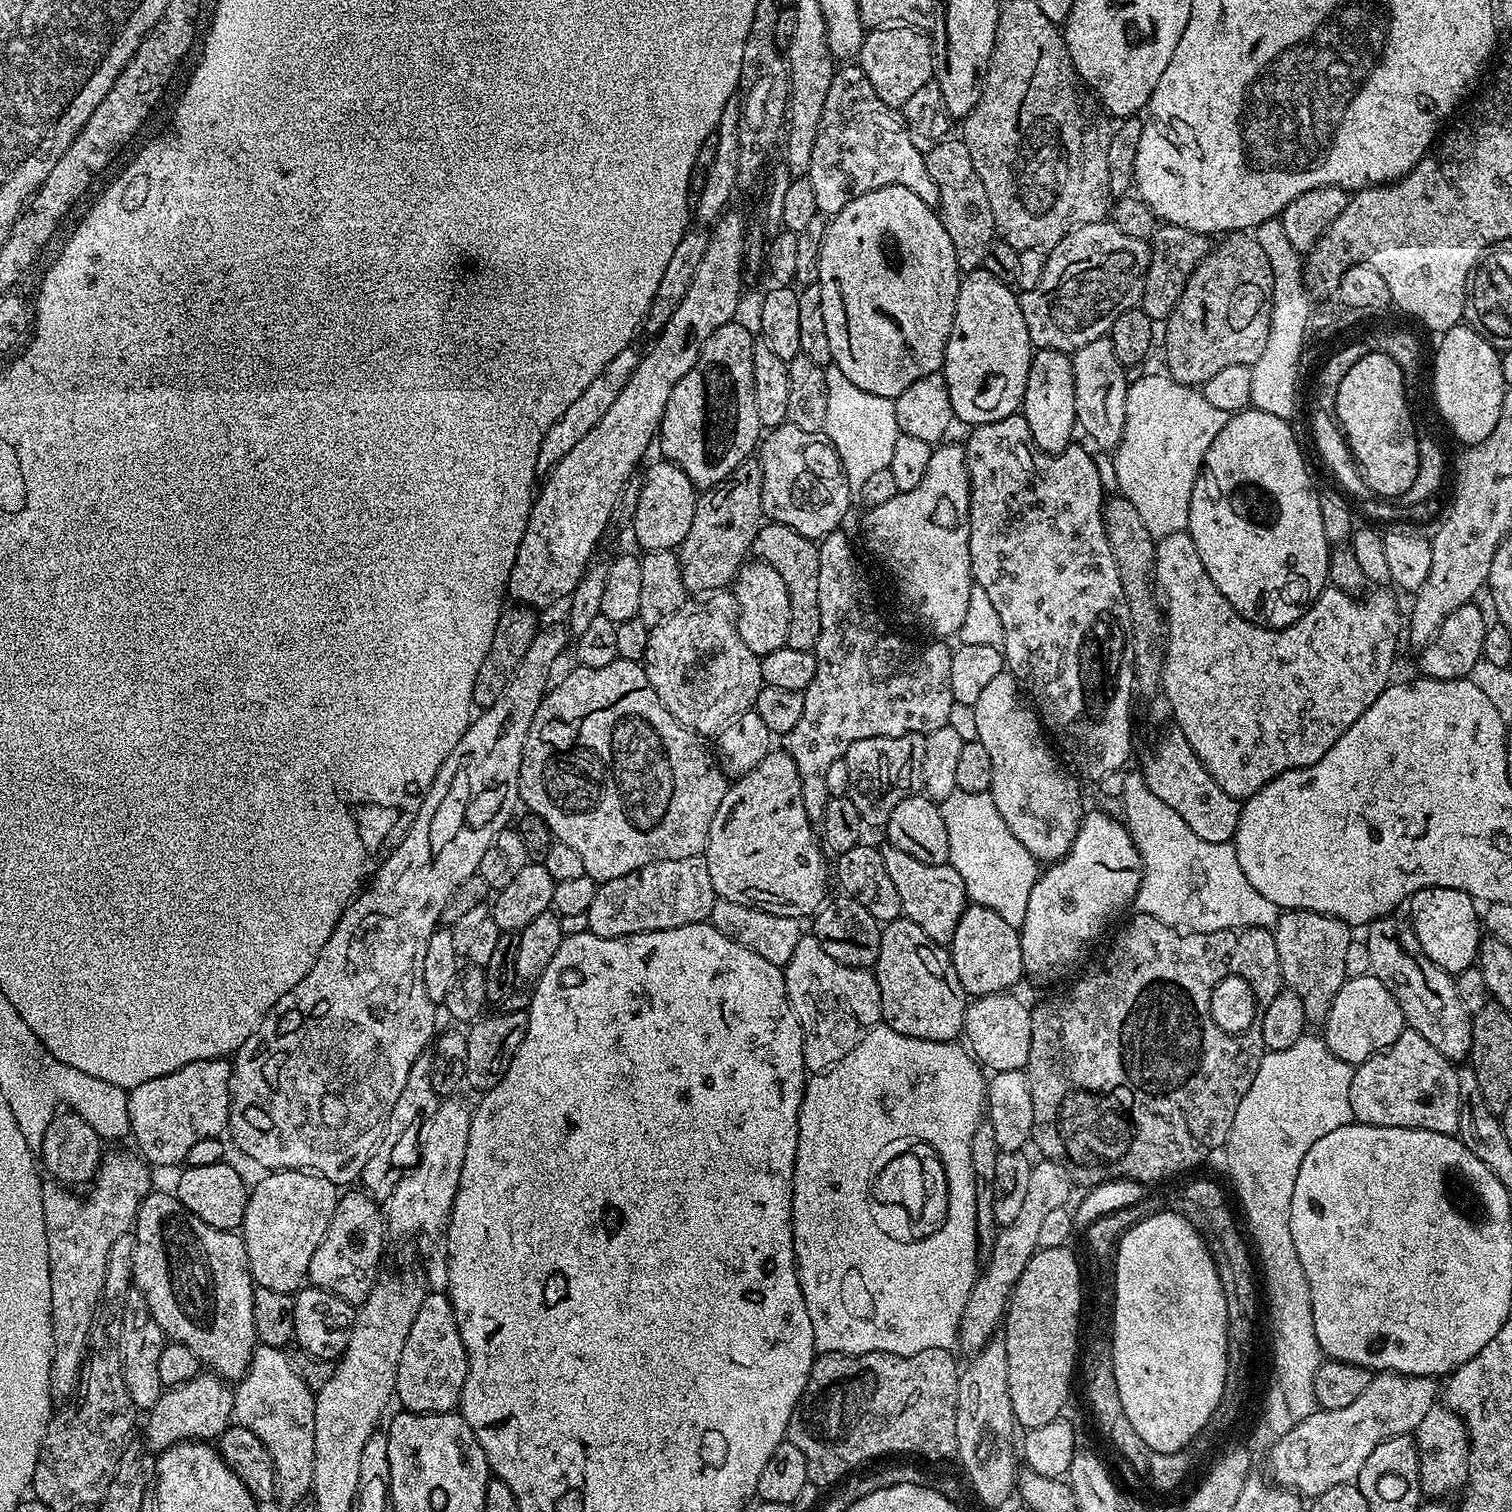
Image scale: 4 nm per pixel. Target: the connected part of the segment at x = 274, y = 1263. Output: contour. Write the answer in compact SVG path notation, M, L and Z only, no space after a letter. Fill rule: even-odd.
M272 1170L265 1176L268 1177L257 1188L253 1187L249 1191L242 1225L248 1269L251 1270L253 1281L259 1287L295 1294L305 1287L310 1270L310 1258L314 1258L314 1250L318 1250L318 1242L322 1242L330 1226L330 1218L336 1209L338 1188L324 1176L303 1170Z

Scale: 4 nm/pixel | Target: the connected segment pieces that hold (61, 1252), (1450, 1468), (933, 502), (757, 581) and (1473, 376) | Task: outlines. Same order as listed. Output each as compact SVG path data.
M135 1151L129 1152L108 1152L103 1153L100 1161L100 1171L96 1173L95 1180L92 1181L88 1192L85 1196L79 1196L79 1191L69 1190L65 1185L51 1179L45 1179L40 1186L42 1194L42 1214L44 1215L44 1225L46 1226L46 1242L48 1243L48 1257L50 1258L50 1306L52 1307L52 1365L50 1366L50 1382L52 1383L52 1398L56 1402L64 1402L69 1399L76 1391L76 1385L79 1384L81 1375L84 1371L84 1362L86 1359L86 1349L88 1346L88 1336L92 1332L92 1322L96 1319L96 1309L100 1307L100 1295L102 1286L106 1278L108 1261L113 1255L112 1247L115 1246L116 1240L120 1240L124 1235L133 1231L136 1223L136 1212L140 1208L140 1203L147 1198L148 1193L153 1191L152 1176L149 1165Z
M1437 1402L1427 1411L1426 1418L1422 1419L1414 1431L1416 1449L1420 1459L1420 1491L1428 1498L1448 1498L1451 1492L1459 1493L1468 1482L1468 1459L1470 1458L1470 1442L1468 1441L1468 1427L1465 1426L1460 1415L1451 1412L1443 1403Z
M944 442L939 446L933 447L930 462L926 462L926 474L922 474L922 482L918 482L918 486L914 486L914 490L897 492L894 498L890 498L890 502L882 502L882 506L874 506L863 513L865 515L864 540L868 543L869 550L900 579L900 592L908 599L909 606L937 632L933 633L940 638L948 638L944 636L951 636L952 638L957 635L963 624L963 618L967 615L967 604L970 602L971 588L974 585L972 563L970 562L970 478L968 477L968 467L964 457L963 443L948 443Z
M763 562L745 563L736 574L734 581L736 598L736 629L750 646L755 656L762 657L774 650L785 647L790 630L790 594L786 590L786 582L778 575L774 566Z
M1461 322L1439 337L1440 345L1436 348L1436 365L1432 368L1432 392L1436 395L1436 408L1442 419L1448 423L1448 428L1464 443L1464 446L1481 444L1482 441L1498 426L1498 414L1502 410L1505 383L1502 378L1500 352L1467 323Z

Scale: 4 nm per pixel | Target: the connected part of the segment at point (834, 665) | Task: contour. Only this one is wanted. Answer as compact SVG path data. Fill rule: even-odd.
M837 530L829 533L823 540L819 541L818 547L818 610L820 611L820 637L814 649L816 653L816 669L814 670L814 682L810 682L810 686L805 688L804 701L802 702L802 718L798 718L798 726L794 726L794 730L790 730L782 737L783 751L788 753L790 758L794 758L794 762L798 766L798 774L802 782L802 802L806 806L806 814L808 819L818 822L822 818L822 814L826 810L826 802L830 798L826 790L826 773L830 771L830 762L841 759L846 754L846 750L850 746L854 746L854 742L858 742L862 738L874 738L875 736L901 736L907 732L918 732L927 734L939 727L946 727L953 719L952 708L954 709L954 701L952 691L950 690L950 662L952 661L953 649L947 648L947 643L941 642L939 639L932 638L929 644L915 644L912 640L907 640L904 636L899 636L896 632L888 629L888 624L884 621L882 613L876 609L876 596L872 593L872 584L868 581L866 573L860 569L860 564L856 561L856 556L852 553L852 544L848 541L848 536L844 530Z

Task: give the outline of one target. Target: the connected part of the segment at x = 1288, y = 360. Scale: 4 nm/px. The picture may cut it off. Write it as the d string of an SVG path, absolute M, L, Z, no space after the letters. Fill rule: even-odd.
M1280 219L1262 222L1254 235L1258 246L1266 253L1272 271L1272 313L1270 314L1270 338L1266 338L1266 350L1258 362L1250 365L1251 407L1266 414L1274 414L1286 421L1296 412L1296 391L1300 388L1300 355L1304 352L1304 339L1310 335L1310 321L1314 315L1313 297L1304 283L1304 267L1301 253L1290 246L1286 230L1282 230Z

